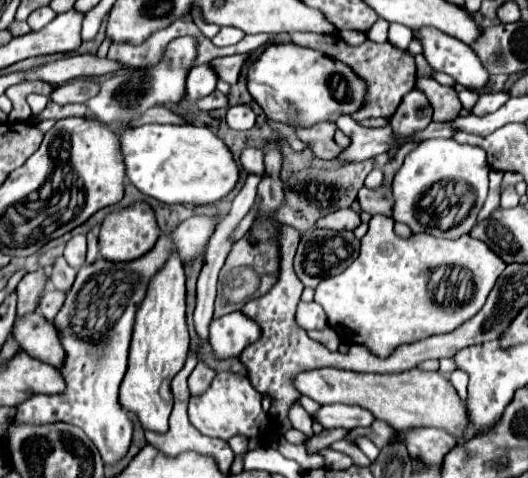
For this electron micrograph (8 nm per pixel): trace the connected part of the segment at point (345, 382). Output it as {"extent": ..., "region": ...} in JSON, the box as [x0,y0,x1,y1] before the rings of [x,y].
{"extent":[293,369,467,437],"region":[[[313,369],[295,375],[293,385],[297,391],[319,405],[327,403],[345,403],[345,405],[359,405],[373,413],[375,419],[389,423],[393,429],[411,429],[411,427],[441,427],[453,437],[461,437],[467,427],[467,409],[465,403],[459,399],[457,391],[443,377],[439,371],[403,371],[393,375],[379,375],[379,373],[355,373],[343,369]]]}

